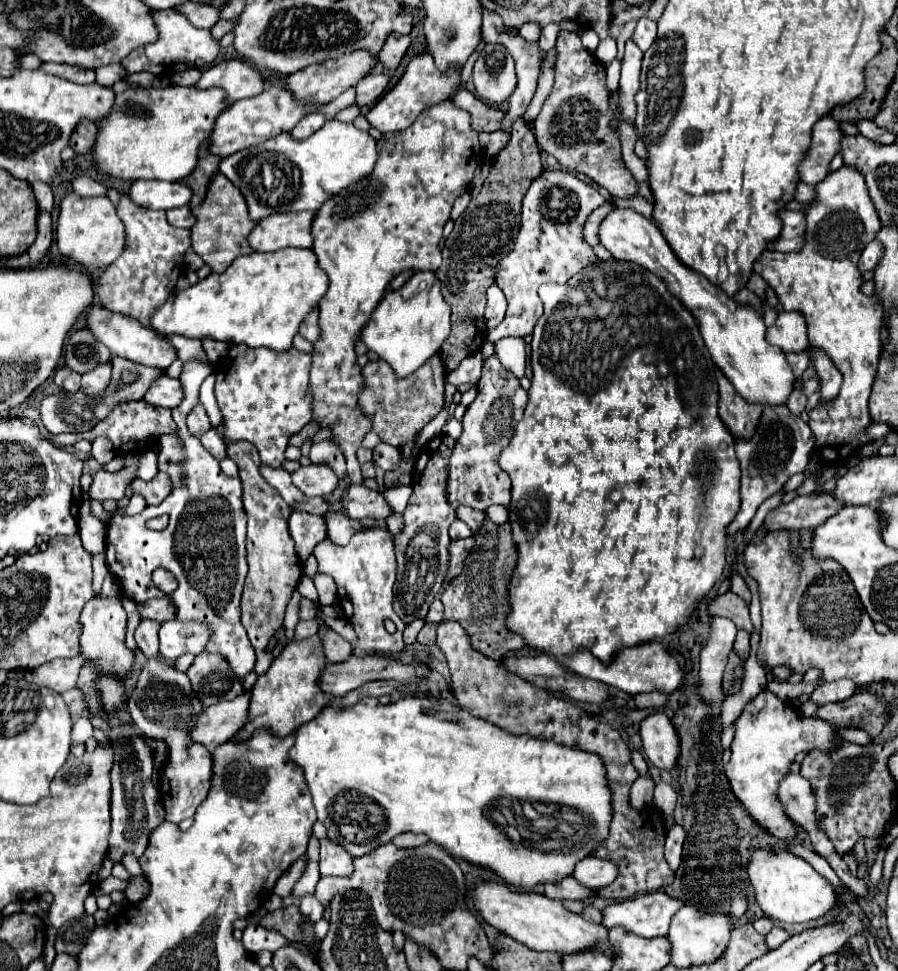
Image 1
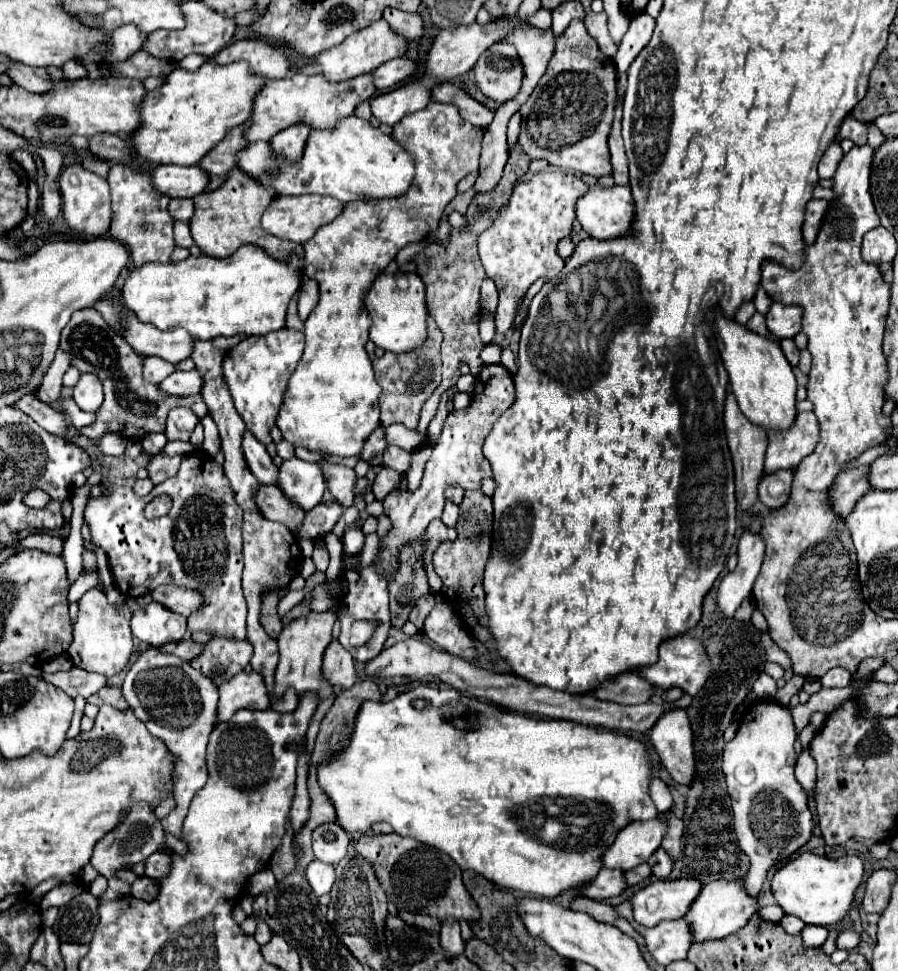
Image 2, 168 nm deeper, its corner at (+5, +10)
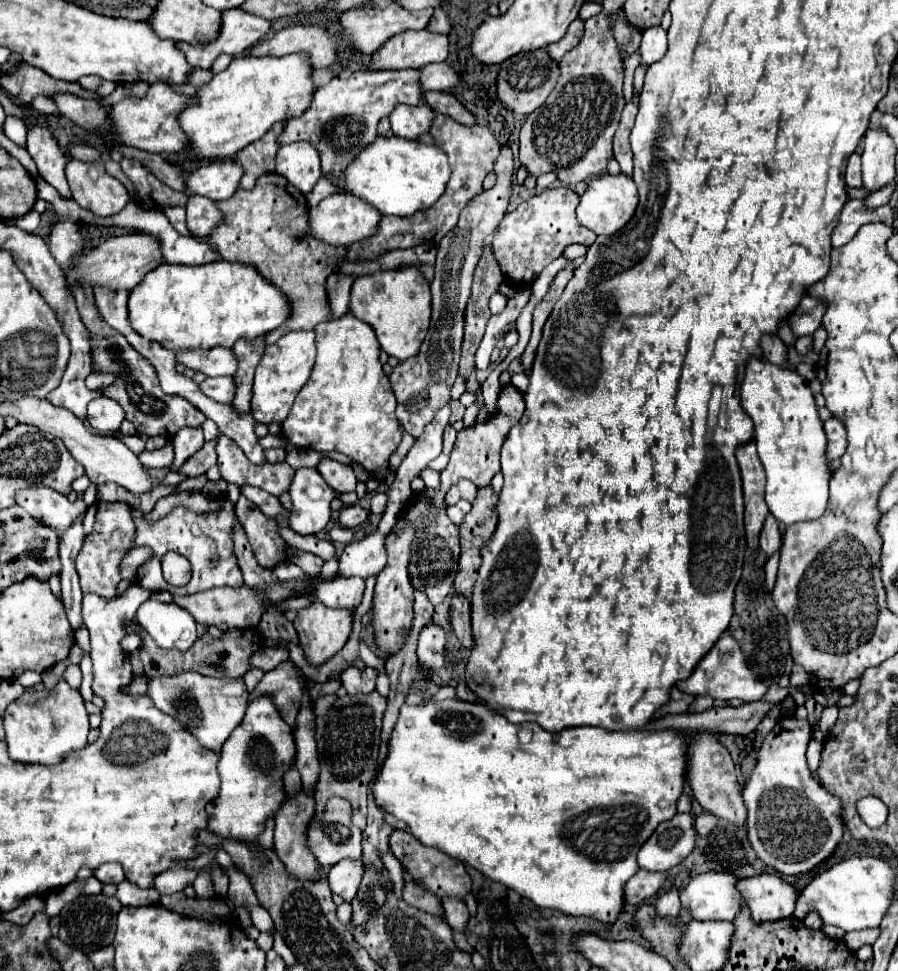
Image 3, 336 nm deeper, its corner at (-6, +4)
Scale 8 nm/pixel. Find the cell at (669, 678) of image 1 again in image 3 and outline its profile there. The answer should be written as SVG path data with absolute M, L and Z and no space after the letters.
M725 632L717 644L713 646L713 650L697 664L695 672L691 674L691 678L683 680L677 684L679 690L687 692L687 694L709 694L711 698L717 698L717 700L741 700L741 702L759 702L765 694L767 694L767 684L761 682L755 672L749 670L747 666L747 660L745 660L745 654L739 646L739 642L729 636L729 632Z

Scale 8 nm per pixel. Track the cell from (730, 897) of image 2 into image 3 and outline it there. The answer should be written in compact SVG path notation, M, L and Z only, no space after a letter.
M759 874L739 880L739 890L755 922L791 918L799 890L777 874Z

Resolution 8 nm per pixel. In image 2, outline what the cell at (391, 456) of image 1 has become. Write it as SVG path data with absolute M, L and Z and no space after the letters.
M388 446L382 454L382 464L388 468L394 468L398 472L406 472L410 466L410 452L398 448L398 446Z

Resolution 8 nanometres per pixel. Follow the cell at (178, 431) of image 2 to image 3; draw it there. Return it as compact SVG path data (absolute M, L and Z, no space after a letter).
M185 426L185 430L179 430L171 444L173 444L173 450L175 450L175 458L173 458L173 464L169 466L171 472L179 472L179 468L187 462L187 458L191 458L201 446L203 446L203 430L201 428L191 428L191 426Z

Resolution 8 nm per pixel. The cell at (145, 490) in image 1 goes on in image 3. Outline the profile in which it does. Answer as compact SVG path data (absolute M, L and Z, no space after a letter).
M217 440L205 442L203 448L201 448L197 454L193 454L193 456L189 458L189 462L185 462L185 466L181 468L181 472L187 474L189 478L195 478L195 476L205 474L211 466L215 466L215 464L217 464L215 444L217 444Z

